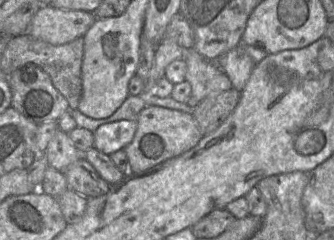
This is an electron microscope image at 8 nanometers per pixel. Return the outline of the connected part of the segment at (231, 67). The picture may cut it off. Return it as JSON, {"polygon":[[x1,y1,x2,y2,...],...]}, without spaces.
{"polygon":[[243,44,227,51,216,59,216,64,228,76,233,88,240,92,245,87,256,65,242,46]]}

